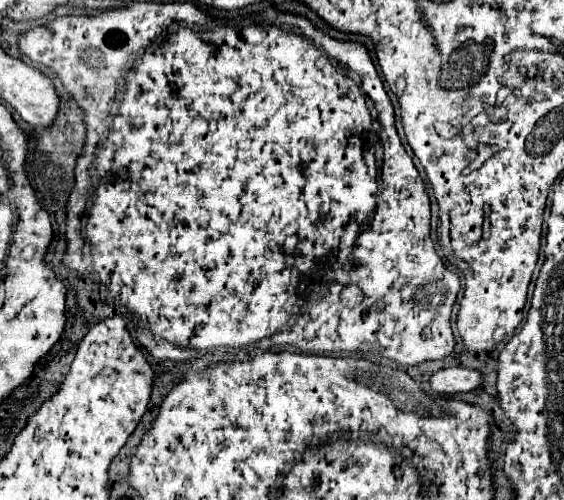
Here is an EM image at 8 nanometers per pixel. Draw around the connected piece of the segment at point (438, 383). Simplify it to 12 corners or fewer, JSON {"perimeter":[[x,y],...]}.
{"perimeter":[[445,368],[431,376],[437,394],[463,394],[483,382],[479,370]]}

